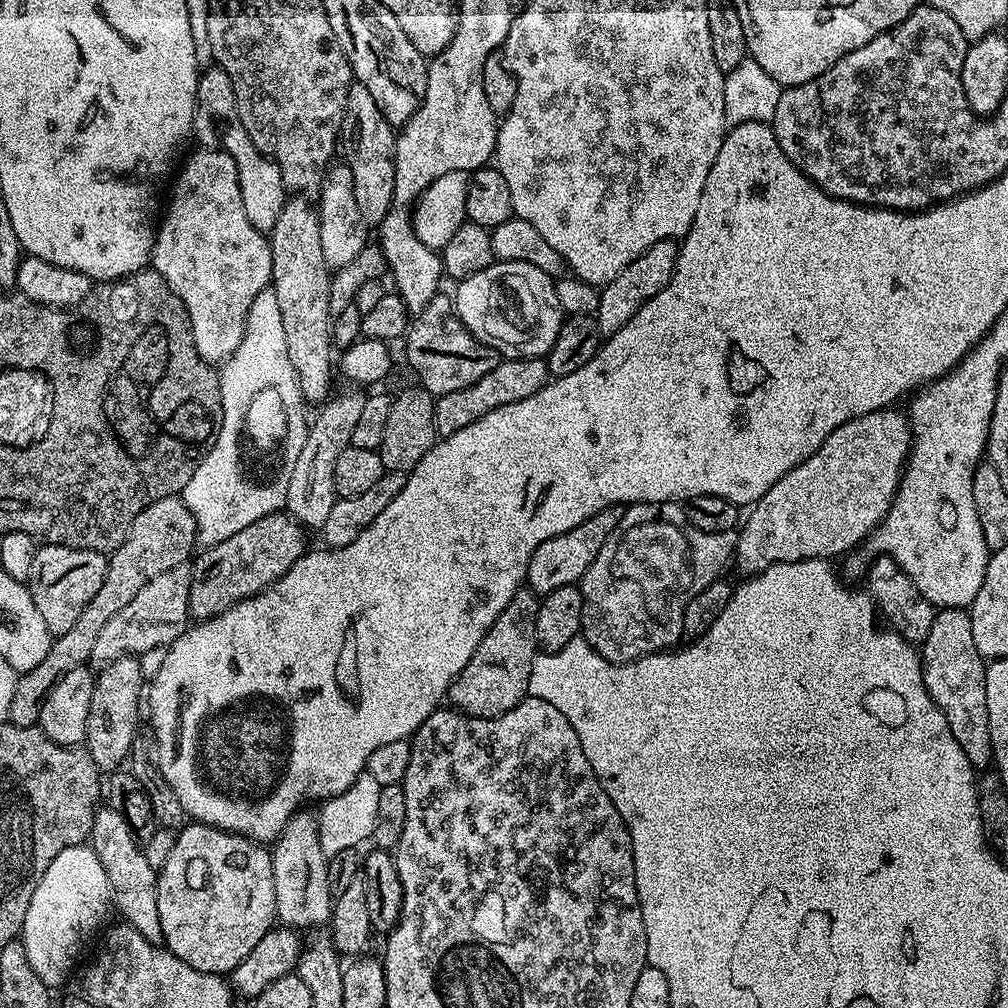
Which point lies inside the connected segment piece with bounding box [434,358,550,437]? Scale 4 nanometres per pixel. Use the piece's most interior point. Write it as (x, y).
(514, 379)

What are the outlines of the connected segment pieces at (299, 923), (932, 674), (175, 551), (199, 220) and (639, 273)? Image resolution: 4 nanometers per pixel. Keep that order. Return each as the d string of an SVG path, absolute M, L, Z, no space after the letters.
M301 810L290 818L280 837L271 845L274 870L274 894L276 914L281 925L293 930L327 925L332 918L334 897L326 882L328 858L322 852L319 841L319 822L308 810Z
M942 608L937 611L934 626L930 626L930 634L926 634L922 645L922 663L924 665L924 685L930 698L938 706L938 710L942 710L942 714L950 726L950 734L954 734L954 738L958 738L958 746L962 746L973 769L987 769L993 763L993 759L990 722L986 714L986 674L984 673L986 661L978 654L978 650L974 646L972 618L965 609Z
M180 496L162 498L146 506L146 510L142 510L142 514L134 518L122 546L108 556L106 578L98 589L98 594L90 598L86 610L78 614L78 622L70 630L66 630L66 634L53 639L48 656L42 658L42 662L38 662L34 670L23 673L17 679L14 698L10 698L7 723L23 728L33 727L39 721L42 702L50 694L52 687L60 681L60 676L75 668L85 667L91 661L94 644L102 626L106 626L106 622L109 622L118 610L122 610L151 579L185 563L193 555L192 547L197 547L197 544L196 519Z
M196 150L192 157L184 164L184 169L180 172L180 177L176 180L176 185L172 188L172 201L168 204L168 209L164 212L164 221L159 221L158 227L154 232L154 243L152 245L151 267L158 274L162 274L162 278L166 278L166 282L174 290L174 294L178 294L178 298L184 303L184 310L188 312L188 321L192 327L192 337L196 343L198 354L203 360L209 364L216 366L225 360L229 360L234 354L234 350L238 350L238 346L244 337L244 327L248 321L248 311L254 302L254 298L258 298L258 294L262 294L262 290L269 287L272 278L272 255L270 254L270 246L268 245L269 237L265 233L259 232L250 224L250 218L246 218L246 209L242 206L242 190L238 186L238 166L234 166L234 158L230 158L230 154L219 150Z
M677 241L654 242L650 250L638 254L638 258L634 258L634 262L626 266L626 270L619 272L611 282L600 288L600 301L594 315L600 327L601 337L607 338L622 330L622 326L626 326L626 322L630 322L630 318L634 318L634 314L638 314L638 310L642 310L642 306L646 306L650 298L654 298L654 294L658 294L668 285L676 272L677 255Z

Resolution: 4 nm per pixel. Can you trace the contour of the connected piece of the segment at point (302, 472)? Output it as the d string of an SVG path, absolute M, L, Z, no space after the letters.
M352 390L356 392L344 392L333 395L319 409L320 412L311 421L308 437L302 446L302 454L298 454L298 462L294 462L294 471L290 473L290 486L286 486L286 511L297 524L308 530L318 530L326 522L326 517L330 515L330 509L334 507L337 500L336 487L334 486L334 462L338 462L338 454L342 454L342 450L350 447L352 435L354 434L354 426L358 422L358 417L362 414L362 406L364 405L365 393L360 390Z

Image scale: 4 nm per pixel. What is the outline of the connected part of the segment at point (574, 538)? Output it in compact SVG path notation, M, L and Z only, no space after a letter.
M620 506L607 508L594 514L594 518L586 518L586 522L574 526L574 530L566 530L566 534L542 542L528 563L527 587L537 594L547 594L558 590L558 586L579 585L594 558L598 558L598 550L606 546L606 538L614 534L614 526L618 526L623 513L624 508Z

